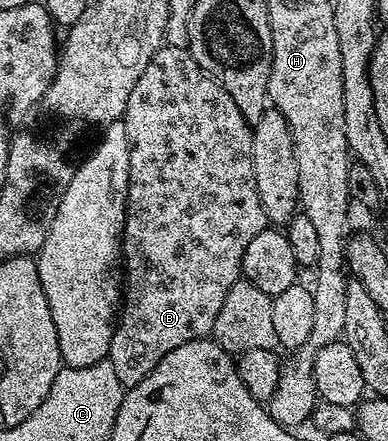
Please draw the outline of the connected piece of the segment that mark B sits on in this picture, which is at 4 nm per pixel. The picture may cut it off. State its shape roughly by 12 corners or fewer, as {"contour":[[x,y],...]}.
{"contour":[[164,44],[121,121],[124,388],[268,229],[252,123]]}

